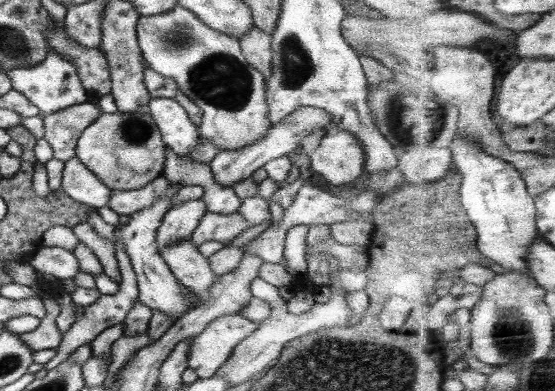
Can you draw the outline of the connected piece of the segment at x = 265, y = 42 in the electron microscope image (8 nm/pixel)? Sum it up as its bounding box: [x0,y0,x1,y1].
[239,26,271,80]

